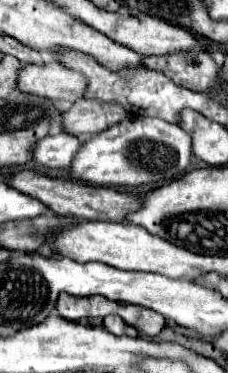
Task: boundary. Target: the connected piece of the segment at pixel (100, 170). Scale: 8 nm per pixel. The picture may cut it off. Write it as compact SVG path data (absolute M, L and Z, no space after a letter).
M128 116L120 124L86 140L72 160L70 174L94 186L158 184L180 178L192 156L192 138L180 126L160 118Z

